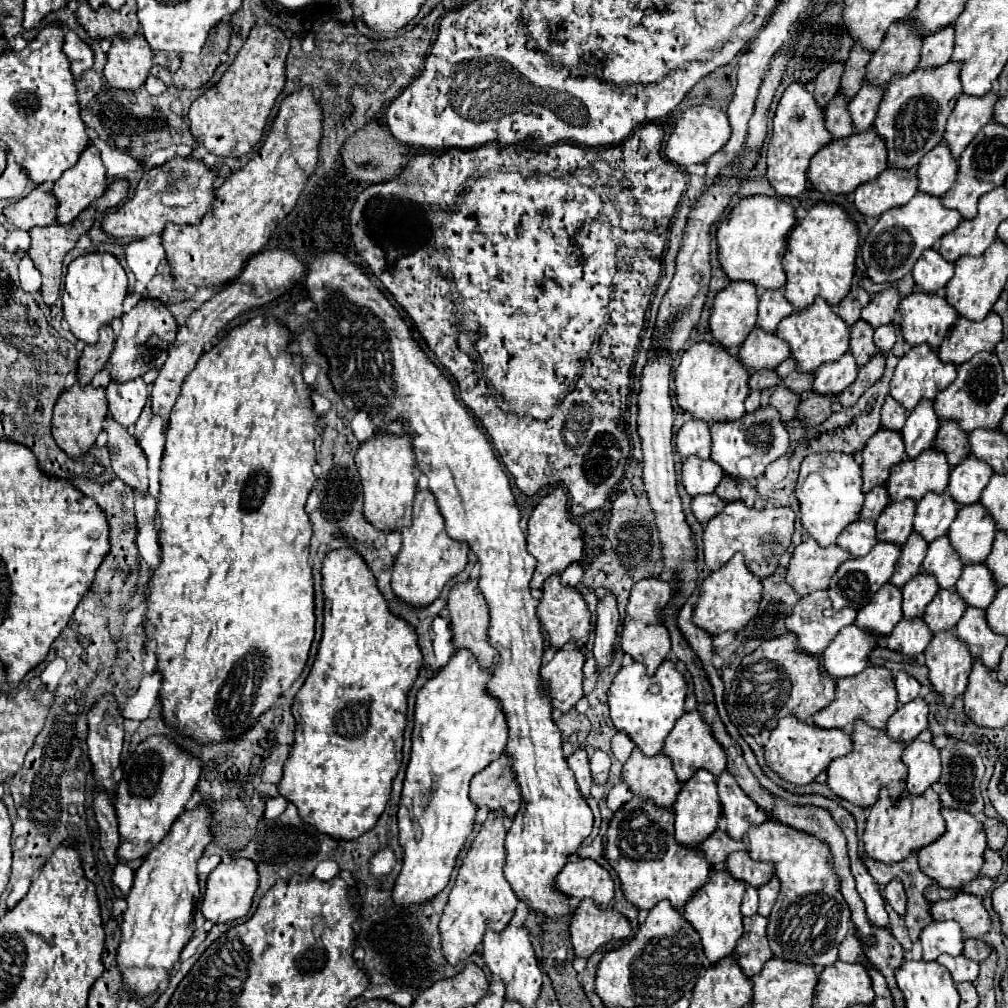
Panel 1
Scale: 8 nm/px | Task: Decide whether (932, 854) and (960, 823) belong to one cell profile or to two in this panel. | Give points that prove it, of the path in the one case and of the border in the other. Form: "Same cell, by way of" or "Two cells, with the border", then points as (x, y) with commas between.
Same cell, by way of (948, 840)

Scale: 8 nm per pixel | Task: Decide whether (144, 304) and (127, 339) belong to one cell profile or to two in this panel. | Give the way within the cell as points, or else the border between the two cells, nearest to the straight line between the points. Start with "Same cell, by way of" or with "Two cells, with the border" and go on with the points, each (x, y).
Same cell, by way of (131, 330)

